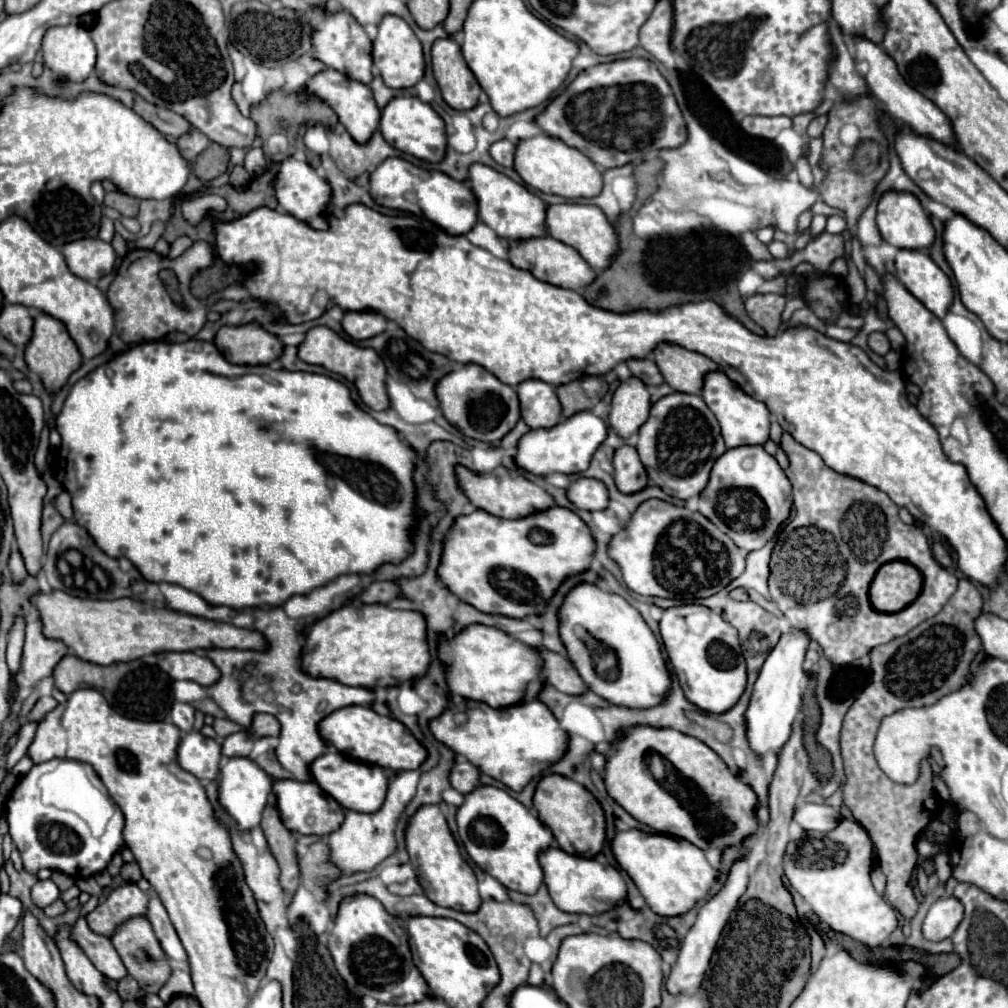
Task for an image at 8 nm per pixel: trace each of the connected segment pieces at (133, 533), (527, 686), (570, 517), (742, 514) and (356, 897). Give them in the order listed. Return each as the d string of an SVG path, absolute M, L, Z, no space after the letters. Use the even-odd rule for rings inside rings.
M194 338L182 344L142 342L98 366L70 388L62 412L56 418L56 430L62 436L62 444L52 472L72 496L76 524L88 530L96 546L112 558L126 556L150 582L182 584L200 594L206 602L214 606L224 604L234 610L280 606L290 596L308 594L340 574L372 574L384 562L400 562L406 558L412 552L408 530L414 524L414 452L400 442L396 430L376 422L350 398L350 390L330 376L272 370L268 366L234 366L226 362L218 350L212 350L212 346L214 344L210 342Z
M470 624L454 636L438 634L438 658L444 666L444 678L450 692L486 702L490 708L504 708L522 700L534 700L542 688L538 680L540 656L536 648L510 638L502 630L484 624Z
M552 506L548 510L540 510L516 520L498 518L486 510L474 510L468 516L458 516L450 528L450 534L444 538L442 560L438 564L438 580L462 602L478 608L480 612L522 618L526 614L542 612L566 576L586 570L592 558L592 550L594 538L588 526L568 508Z
M738 446L738 448L726 450L714 462L710 480L706 488L698 494L698 500L704 502L704 504L698 504L698 512L702 516L706 516L714 526L718 526L724 534L728 534L738 548L752 552L764 546L764 542L768 542L776 534L778 526L788 518L790 508L792 508L792 486L784 470L778 466L776 458L766 454L762 446Z
M352 894L342 898L328 948L338 974L358 996L372 996L384 1004L412 1004L428 996L428 986L412 962L406 932L398 924L398 934L384 906L368 894Z

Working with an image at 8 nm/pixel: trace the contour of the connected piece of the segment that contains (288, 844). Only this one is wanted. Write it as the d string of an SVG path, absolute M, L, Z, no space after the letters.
M274 806L264 808L260 826L262 826L262 832L268 840L268 848L278 862L280 886L284 890L298 890L300 874L298 874L298 858L294 852L296 834L284 828L284 824L280 822L278 810Z

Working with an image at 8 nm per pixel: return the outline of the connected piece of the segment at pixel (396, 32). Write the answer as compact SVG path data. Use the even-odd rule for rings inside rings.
M386 14L378 26L378 36L372 42L372 58L378 68L382 80L390 88L410 88L424 76L424 54L420 40L412 32L412 28L398 16Z

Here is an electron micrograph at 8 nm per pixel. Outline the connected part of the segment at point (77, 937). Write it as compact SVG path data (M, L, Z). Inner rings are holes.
M92 896L80 910L80 916L76 920L76 924L72 926L70 938L84 950L84 954L90 958L90 962L108 978L112 980L122 980L126 976L126 968L120 960L120 956L116 954L110 938L100 936L96 932L90 930L88 922L86 922L86 914L92 912L98 906L98 898Z

